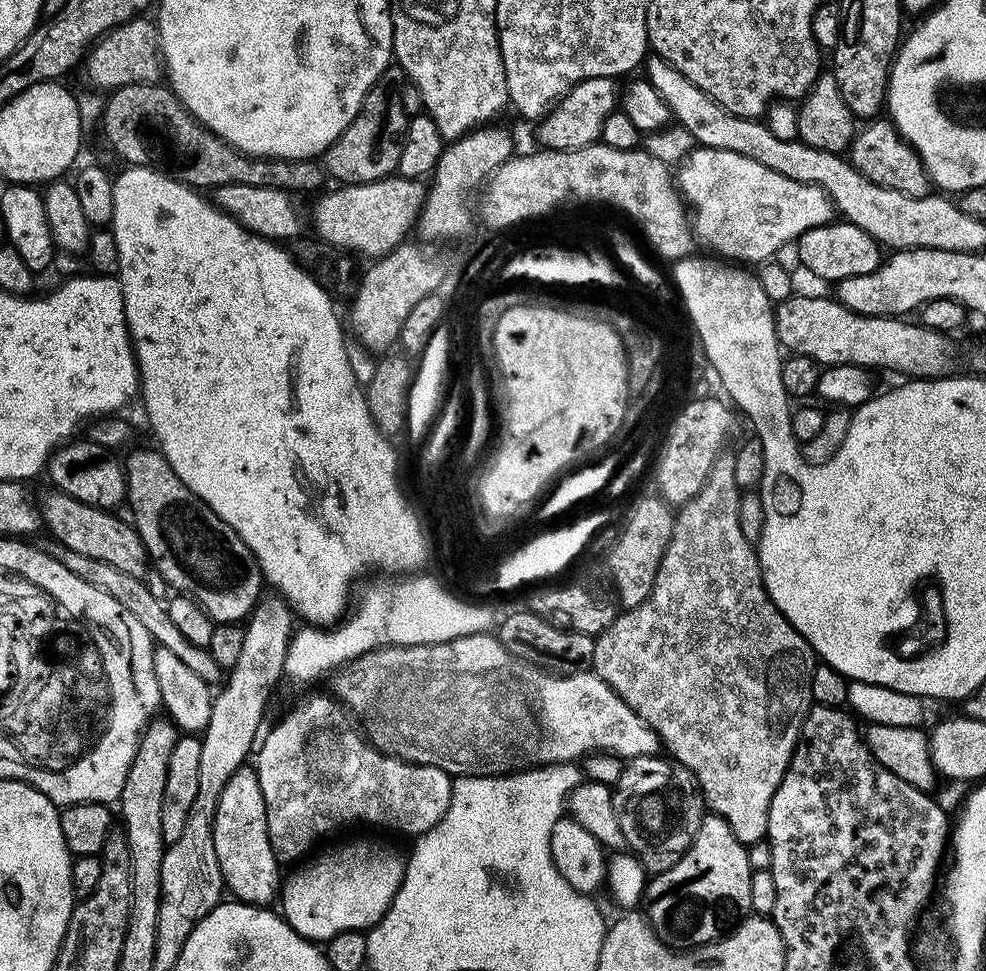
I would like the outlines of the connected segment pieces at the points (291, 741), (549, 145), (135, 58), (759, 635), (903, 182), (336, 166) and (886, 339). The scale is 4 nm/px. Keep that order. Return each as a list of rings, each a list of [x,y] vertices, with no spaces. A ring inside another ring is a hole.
[[[325,694],[308,696],[301,704],[294,705],[276,725],[273,723],[269,727],[266,742],[262,742],[254,756],[254,771],[260,779],[262,798],[266,802],[270,846],[276,859],[281,862],[299,861],[307,857],[307,852],[323,836],[328,836],[347,824],[373,824],[376,828],[389,828],[392,832],[419,838],[444,817],[450,806],[453,777],[434,766],[412,764],[409,760],[387,756],[385,752],[373,748],[359,731],[356,733],[348,728],[340,729],[344,720],[340,716],[332,720],[332,703],[333,697]]]
[[[610,76],[602,78],[586,78],[578,82],[572,89],[550,109],[543,120],[535,125],[536,136],[545,149],[554,152],[578,150],[582,146],[590,146],[600,140],[602,126],[606,126],[606,118],[617,111],[618,84]]]
[[[148,18],[127,20],[101,36],[92,45],[82,69],[96,88],[115,90],[131,84],[159,84],[162,80],[162,57],[160,54],[160,29]]]
[[[728,454],[728,455],[725,455],[725,456],[724,456],[724,457],[723,457],[723,460],[722,460],[722,468],[723,468],[723,464],[724,464],[724,481],[722,481],[722,482],[721,482],[721,484],[720,484],[720,488],[712,488],[712,487],[713,487],[713,486],[708,486],[708,487],[705,487],[705,489],[704,489],[704,491],[702,491],[702,492],[699,492],[699,493],[698,493],[698,494],[697,494],[697,495],[696,495],[696,496],[695,496],[695,497],[694,497],[694,499],[692,499],[692,500],[691,500],[691,502],[690,502],[690,503],[689,503],[689,504],[686,504],[686,505],[683,505],[683,507],[681,507],[681,508],[680,508],[680,509],[679,509],[679,511],[677,511],[677,512],[676,512],[676,513],[675,513],[675,516],[674,516],[674,523],[673,523],[673,526],[672,526],[672,541],[671,541],[671,542],[670,542],[670,543],[668,543],[668,545],[667,545],[667,546],[666,546],[666,554],[665,554],[665,555],[664,555],[664,557],[663,557],[663,558],[662,558],[662,562],[661,562],[661,563],[660,563],[660,565],[659,565],[659,566],[658,566],[658,574],[657,574],[657,575],[656,575],[656,577],[655,577],[655,578],[654,578],[654,586],[653,586],[653,587],[652,587],[652,592],[651,592],[651,593],[650,593],[650,594],[649,594],[649,596],[648,596],[648,600],[647,600],[647,601],[646,601],[646,602],[642,602],[642,603],[641,603],[641,604],[639,604],[639,605],[638,605],[638,606],[634,606],[634,607],[633,607],[633,608],[630,608],[630,609],[627,609],[627,610],[624,610],[624,611],[621,611],[621,612],[620,612],[620,613],[619,613],[619,615],[617,615],[617,616],[616,616],[616,617],[615,617],[615,619],[613,619],[613,621],[612,621],[612,625],[610,625],[610,626],[609,626],[609,627],[608,627],[608,628],[607,628],[607,629],[606,629],[606,630],[605,630],[605,631],[604,631],[604,632],[601,632],[601,633],[600,633],[600,635],[599,635],[599,636],[597,636],[597,637],[595,637],[595,641],[596,641],[596,645],[595,645],[595,646],[594,646],[594,652],[593,652],[593,654],[592,654],[592,666],[591,666],[591,671],[593,671],[593,672],[595,672],[595,673],[596,673],[596,675],[598,675],[598,676],[600,676],[600,677],[601,677],[601,679],[603,679],[603,680],[605,680],[605,681],[606,681],[606,682],[607,682],[607,683],[608,683],[608,685],[609,685],[609,686],[611,686],[611,688],[613,688],[613,689],[614,689],[614,691],[616,691],[616,692],[617,692],[617,693],[618,693],[618,694],[619,694],[619,695],[620,695],[620,696],[621,696],[621,697],[622,697],[622,698],[623,698],[623,700],[624,700],[624,701],[625,701],[625,702],[626,702],[626,706],[630,706],[630,710],[634,710],[634,711],[635,711],[635,712],[637,712],[637,713],[638,713],[638,714],[639,714],[639,716],[640,716],[640,717],[642,717],[642,719],[643,719],[643,720],[645,720],[645,722],[646,722],[646,723],[648,723],[648,724],[649,724],[649,725],[650,725],[650,727],[652,727],[652,729],[653,729],[653,731],[655,731],[655,732],[656,732],[656,735],[657,735],[657,736],[659,736],[659,738],[660,738],[660,743],[661,743],[661,745],[663,745],[663,747],[664,747],[664,748],[665,748],[665,749],[666,749],[666,752],[667,752],[667,748],[668,748],[668,752],[669,752],[669,753],[668,753],[668,752],[667,752],[667,755],[668,755],[668,756],[669,756],[669,757],[671,757],[671,759],[672,759],[672,760],[673,760],[673,761],[675,761],[675,763],[678,763],[678,764],[681,764],[681,765],[682,765],[682,766],[686,766],[686,767],[687,767],[687,768],[688,768],[688,769],[690,769],[690,770],[691,770],[691,772],[692,772],[692,773],[693,773],[693,774],[694,774],[694,778],[695,778],[695,779],[696,779],[696,781],[697,781],[697,782],[698,782],[698,786],[699,786],[699,787],[700,787],[700,790],[701,790],[701,792],[703,792],[703,794],[704,794],[704,802],[705,802],[705,805],[707,805],[707,807],[708,807],[708,808],[709,808],[709,809],[711,809],[711,811],[712,811],[712,812],[713,812],[713,813],[715,813],[715,815],[718,815],[718,816],[720,816],[720,817],[722,817],[722,819],[724,819],[724,820],[725,820],[725,822],[727,822],[727,823],[728,823],[728,825],[729,825],[729,826],[730,826],[730,830],[734,830],[734,838],[738,838],[738,842],[742,842],[742,843],[743,843],[743,844],[745,844],[745,845],[746,845],[746,846],[751,846],[751,845],[754,845],[754,844],[759,844],[759,843],[761,843],[761,841],[763,841],[763,840],[764,840],[764,839],[765,839],[765,837],[767,837],[767,834],[768,834],[768,815],[769,815],[769,814],[770,814],[770,802],[771,802],[771,801],[772,801],[772,799],[773,799],[773,798],[774,798],[774,794],[775,794],[775,793],[776,793],[776,791],[777,791],[777,790],[778,790],[778,786],[779,786],[779,785],[780,785],[780,783],[781,783],[781,782],[782,782],[782,778],[783,778],[783,777],[784,777],[784,776],[785,776],[785,774],[787,774],[787,772],[788,772],[788,767],[789,767],[789,766],[791,766],[791,764],[792,764],[792,756],[793,756],[793,754],[795,754],[795,752],[796,752],[796,745],[797,745],[797,744],[799,744],[799,742],[800,742],[800,728],[801,728],[801,727],[802,727],[802,725],[804,725],[804,719],[805,719],[805,718],[806,718],[806,717],[808,717],[808,710],[809,710],[809,708],[811,708],[811,707],[813,707],[813,702],[812,702],[812,695],[811,695],[811,694],[810,694],[810,678],[811,678],[811,677],[812,677],[812,670],[813,670],[813,667],[814,667],[814,653],[813,653],[813,651],[812,651],[812,645],[811,645],[811,644],[809,644],[809,643],[808,643],[808,639],[807,639],[807,638],[805,638],[805,636],[803,636],[803,634],[802,634],[802,633],[801,633],[801,632],[799,632],[799,630],[798,630],[798,629],[797,629],[797,628],[794,628],[794,627],[792,627],[792,624],[791,624],[791,623],[790,623],[790,621],[788,621],[788,619],[787,619],[787,618],[786,618],[786,617],[785,617],[785,616],[784,616],[784,615],[783,615],[783,614],[782,614],[782,613],[781,613],[781,612],[779,612],[779,611],[778,611],[778,610],[777,610],[777,608],[776,608],[776,607],[775,607],[775,606],[774,606],[774,602],[773,602],[773,601],[772,601],[772,600],[771,600],[771,599],[770,599],[770,598],[769,598],[769,597],[768,597],[768,591],[767,591],[767,590],[766,590],[766,586],[765,586],[765,585],[764,585],[764,579],[763,579],[763,578],[762,578],[762,570],[761,570],[761,569],[760,569],[760,557],[759,557],[759,555],[758,555],[758,552],[757,552],[757,549],[756,549],[756,548],[755,548],[755,547],[754,547],[754,544],[753,544],[753,541],[752,541],[752,540],[751,540],[751,539],[750,539],[750,538],[749,538],[749,536],[747,536],[747,535],[746,535],[746,534],[742,534],[742,530],[740,530],[740,529],[739,529],[739,520],[738,520],[738,512],[739,512],[739,502],[740,502],[740,497],[741,497],[741,495],[742,495],[742,489],[740,489],[740,487],[739,487],[739,486],[738,486],[738,482],[734,482],[734,455],[732,455],[732,454]],[[696,560],[700,560],[700,568],[701,568],[701,570],[702,570],[702,571],[704,571],[704,572],[721,572],[721,574],[722,574],[722,575],[724,575],[724,576],[741,576],[741,578],[742,578],[742,579],[744,579],[744,580],[753,580],[753,582],[754,582],[754,583],[756,583],[756,584],[716,584],[716,580],[715,580],[715,578],[714,578],[714,577],[712,577],[712,576],[707,576],[707,574],[706,574],[706,573],[704,573],[704,572],[699,572],[699,570],[698,570],[698,569],[696,569]]]
[[[872,118],[868,124],[859,129],[852,138],[850,162],[870,182],[883,188],[898,190],[898,194],[906,194],[910,198],[922,198],[933,191],[934,185],[928,179],[922,158],[912,149],[911,144],[904,141],[900,131],[888,118]]]
[[[389,66],[376,85],[366,94],[359,114],[346,126],[346,130],[333,142],[322,157],[322,167],[329,177],[341,185],[365,184],[384,180],[396,172],[398,158],[402,158],[402,142],[406,138],[408,111],[400,101],[400,90],[406,83],[403,68]]]
[[[793,294],[780,304],[775,305],[776,336],[780,339],[781,349],[797,356],[814,358],[822,366],[830,364],[849,364],[862,366],[869,370],[889,368],[901,372],[904,378],[943,378],[953,375],[951,335],[928,328],[925,324],[913,322],[908,318],[894,316],[859,316],[835,298],[827,300],[824,296],[800,296]]]

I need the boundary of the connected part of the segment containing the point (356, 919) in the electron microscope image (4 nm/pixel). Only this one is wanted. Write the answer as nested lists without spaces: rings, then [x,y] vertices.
[[[348,840],[337,848],[321,854],[317,860],[309,859],[309,864],[301,863],[292,877],[282,884],[284,909],[282,915],[299,936],[313,942],[327,942],[334,934],[342,934],[342,930],[367,930],[374,927],[386,914],[390,902],[394,902],[394,894],[404,881],[405,857],[399,856],[392,848],[384,844],[371,844],[368,840]]]

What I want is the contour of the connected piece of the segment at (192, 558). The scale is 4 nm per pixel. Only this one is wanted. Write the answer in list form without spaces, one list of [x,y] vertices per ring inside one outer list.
[[[155,447],[135,448],[122,460],[128,487],[126,504],[127,507],[132,507],[131,523],[142,538],[154,572],[173,588],[173,593],[190,597],[210,617],[213,625],[240,624],[247,621],[262,595],[260,587],[265,587],[266,584],[250,546],[246,546],[246,542],[238,538],[234,529],[226,526],[226,522],[222,522],[222,518],[218,518],[218,514],[214,514],[214,510],[206,506],[206,502],[199,500],[186,486],[186,482],[178,478],[178,474],[174,474],[163,452]]]

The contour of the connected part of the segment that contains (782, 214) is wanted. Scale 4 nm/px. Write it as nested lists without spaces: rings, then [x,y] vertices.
[[[693,147],[686,159],[679,165],[678,191],[690,209],[690,224],[694,229],[695,239],[702,245],[709,244],[721,257],[732,262],[756,260],[768,262],[784,243],[795,242],[806,230],[817,228],[833,219],[832,200],[817,186],[794,182],[742,154],[726,150]]]

